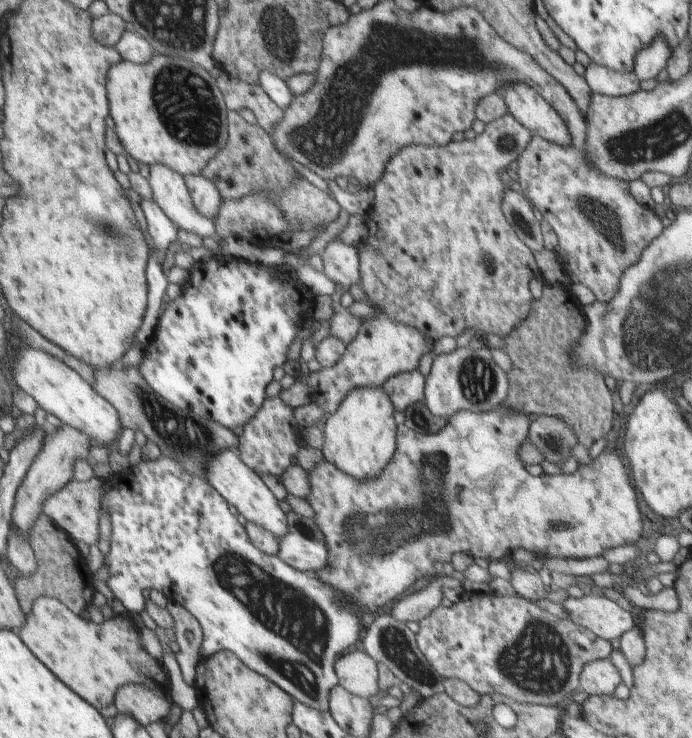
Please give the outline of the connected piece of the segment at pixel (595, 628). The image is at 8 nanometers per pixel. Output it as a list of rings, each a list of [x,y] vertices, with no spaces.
[[[602,596],[567,597],[561,603],[568,619],[605,640],[618,639],[635,625],[629,612]]]

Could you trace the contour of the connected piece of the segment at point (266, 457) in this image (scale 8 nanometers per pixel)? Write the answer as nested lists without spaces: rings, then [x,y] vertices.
[[[275,391],[273,396],[265,398],[265,402],[244,424],[236,450],[239,451],[241,459],[256,473],[269,473],[279,477],[291,462],[296,462],[295,454],[301,445],[302,428],[295,423],[292,410],[280,401]]]

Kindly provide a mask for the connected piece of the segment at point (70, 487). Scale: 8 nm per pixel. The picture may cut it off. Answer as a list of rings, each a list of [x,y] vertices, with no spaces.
[[[97,476],[87,482],[79,482],[74,478],[53,496],[47,497],[44,502],[44,512],[77,542],[88,545],[97,544],[99,542],[99,526],[101,526],[101,498],[106,491],[105,484],[106,482]]]

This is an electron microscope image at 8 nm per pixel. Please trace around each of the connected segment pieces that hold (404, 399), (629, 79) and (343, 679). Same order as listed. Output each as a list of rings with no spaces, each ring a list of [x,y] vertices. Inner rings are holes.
[[[417,367],[413,371],[400,372],[382,384],[383,390],[390,396],[396,411],[405,410],[422,400],[425,392],[425,377]]]
[[[590,62],[584,68],[583,77],[591,93],[618,97],[629,95],[639,90],[640,80],[632,70],[629,72],[619,72]]]
[[[348,650],[335,660],[337,684],[347,692],[370,701],[376,699],[378,670],[376,662],[361,650]]]

